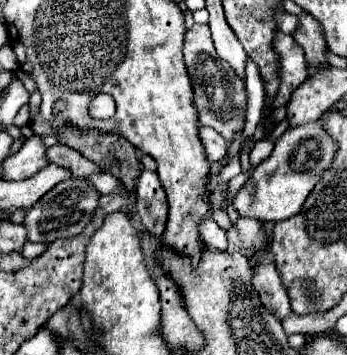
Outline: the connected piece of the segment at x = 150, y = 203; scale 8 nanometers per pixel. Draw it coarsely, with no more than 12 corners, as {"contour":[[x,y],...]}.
{"contour":[[141,166],[137,214],[149,234],[165,232],[167,194]]}

